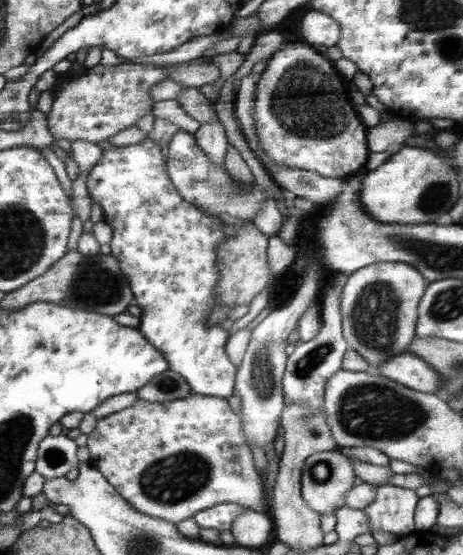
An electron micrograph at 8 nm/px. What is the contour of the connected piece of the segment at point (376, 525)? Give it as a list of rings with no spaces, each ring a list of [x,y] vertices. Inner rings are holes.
[[[391,484],[378,486],[376,500],[363,509],[370,523],[370,533],[389,531],[399,537],[411,533],[416,529],[414,513],[418,501],[419,496],[414,489]]]

